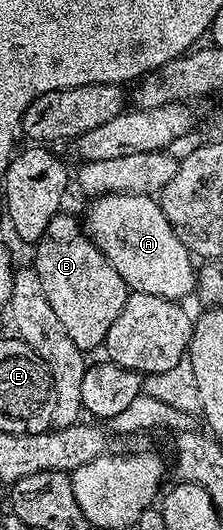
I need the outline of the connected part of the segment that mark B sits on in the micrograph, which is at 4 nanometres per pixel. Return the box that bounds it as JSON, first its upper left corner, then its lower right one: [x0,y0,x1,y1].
[32,212,131,352]

